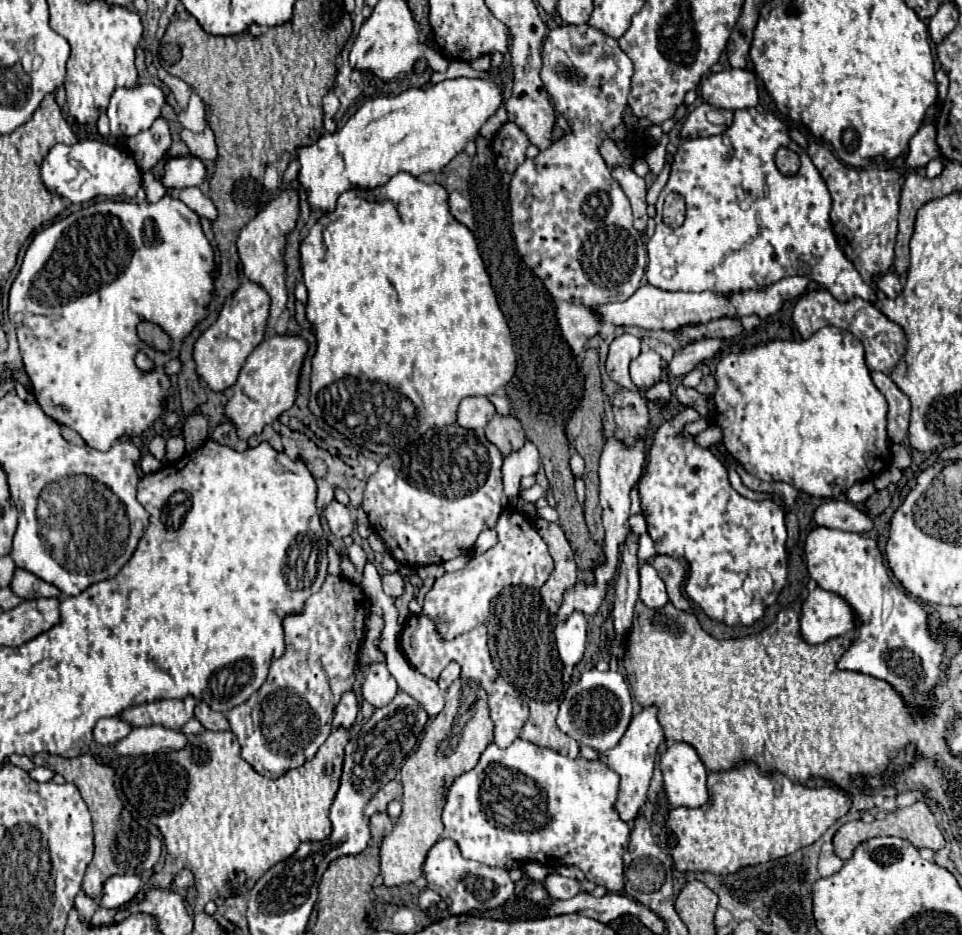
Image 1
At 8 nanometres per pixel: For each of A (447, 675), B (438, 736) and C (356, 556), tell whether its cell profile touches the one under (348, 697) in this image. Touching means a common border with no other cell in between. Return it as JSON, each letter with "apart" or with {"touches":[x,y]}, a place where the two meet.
{"A":"apart","B":"apart","C":"apart"}

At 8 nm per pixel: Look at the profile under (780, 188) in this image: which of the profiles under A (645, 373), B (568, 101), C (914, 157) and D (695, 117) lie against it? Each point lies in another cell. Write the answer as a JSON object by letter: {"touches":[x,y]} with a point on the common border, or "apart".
{"A":"apart","B":{"touches":[646,257]},"C":"apart","D":{"touches":[704,136]}}

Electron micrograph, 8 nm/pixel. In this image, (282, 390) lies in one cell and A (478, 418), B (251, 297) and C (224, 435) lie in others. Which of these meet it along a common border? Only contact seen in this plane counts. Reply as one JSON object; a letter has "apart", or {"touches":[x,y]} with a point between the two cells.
{"A":"apart","B":{"touches":[245,361]},"C":{"touches":[236,432]}}

